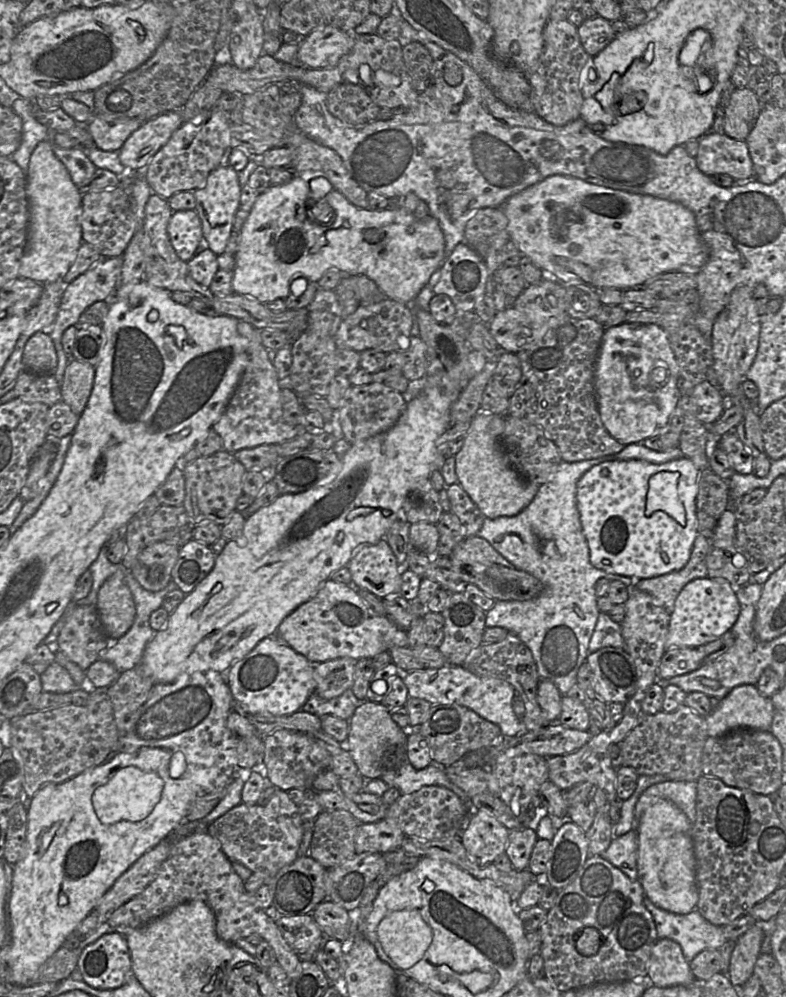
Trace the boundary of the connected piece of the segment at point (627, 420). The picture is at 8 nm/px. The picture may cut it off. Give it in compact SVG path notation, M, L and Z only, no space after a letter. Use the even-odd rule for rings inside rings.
M622 323L605 330L594 368L594 392L609 434L627 445L665 429L680 403L679 377L669 336L660 326Z

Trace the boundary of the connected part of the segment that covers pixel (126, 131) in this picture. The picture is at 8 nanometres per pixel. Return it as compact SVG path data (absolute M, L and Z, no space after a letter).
M98 114L85 125L93 146L106 152L119 152L128 137L142 126L136 118L105 120Z

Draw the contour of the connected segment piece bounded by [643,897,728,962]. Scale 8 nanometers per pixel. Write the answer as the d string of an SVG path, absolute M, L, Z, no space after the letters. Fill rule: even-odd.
M647 897L643 903L653 916L659 939L676 941L688 962L703 950L721 949L728 941L723 926L710 923L697 910L679 915L657 907Z

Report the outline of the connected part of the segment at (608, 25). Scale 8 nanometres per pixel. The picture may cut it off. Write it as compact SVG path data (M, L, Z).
M600 16L584 20L578 27L578 34L584 50L591 57L601 52L616 36L612 22Z

